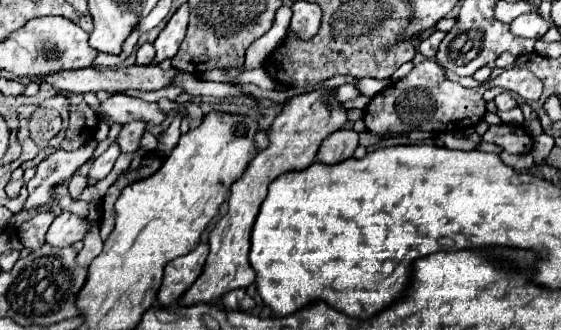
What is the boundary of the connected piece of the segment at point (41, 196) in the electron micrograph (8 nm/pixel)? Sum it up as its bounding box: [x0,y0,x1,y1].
[24,139,98,208]

